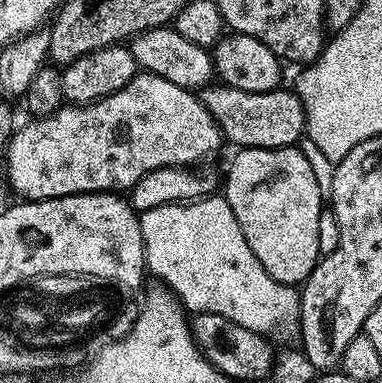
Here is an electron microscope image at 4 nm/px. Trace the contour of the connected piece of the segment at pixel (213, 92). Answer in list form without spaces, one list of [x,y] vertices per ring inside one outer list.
[[[211,83],[202,90],[203,106],[213,115],[220,134],[235,147],[245,149],[290,149],[300,144],[307,124],[299,96],[290,88],[273,91],[241,91],[222,83]]]

